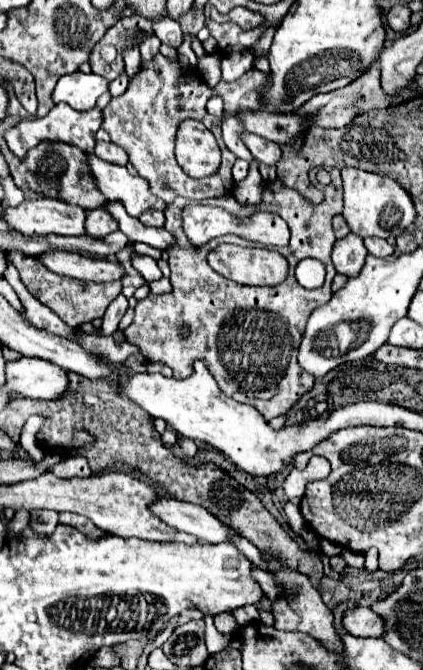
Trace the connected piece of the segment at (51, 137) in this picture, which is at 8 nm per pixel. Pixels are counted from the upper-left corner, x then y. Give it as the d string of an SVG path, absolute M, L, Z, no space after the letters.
M60 103L60 105L54 105L54 109L44 117L38 117L38 119L32 119L32 121L20 121L20 127L12 129L12 151L16 155L24 157L26 151L36 147L38 143L52 141L52 143L68 143L68 145L80 147L86 153L92 153L94 145L96 145L94 135L100 129L100 123L102 123L102 111L98 111L98 109L76 111L70 105Z

